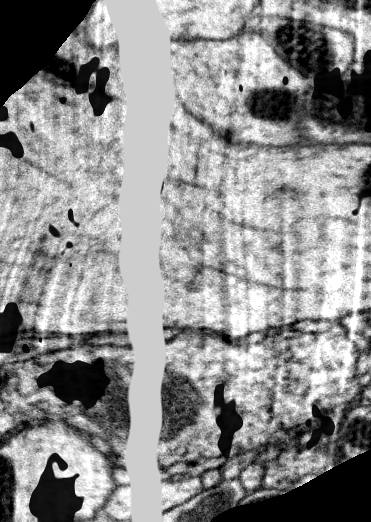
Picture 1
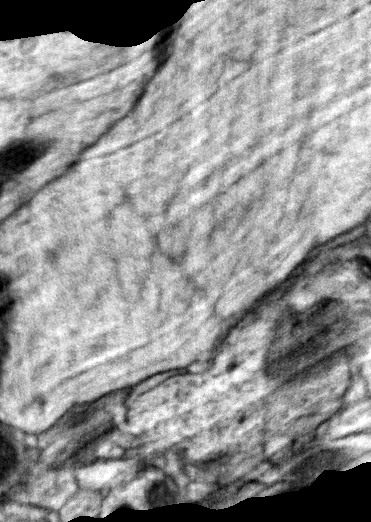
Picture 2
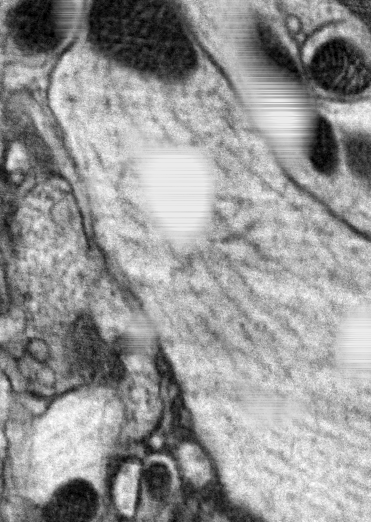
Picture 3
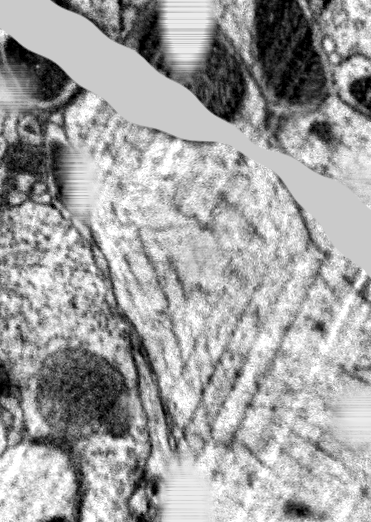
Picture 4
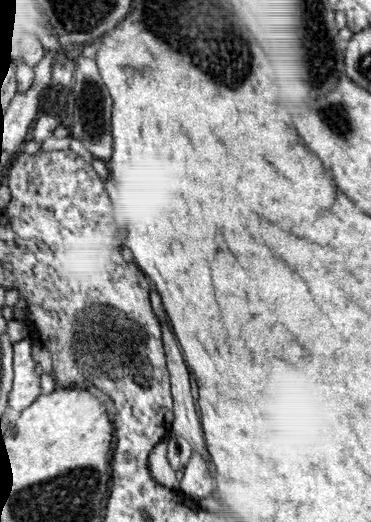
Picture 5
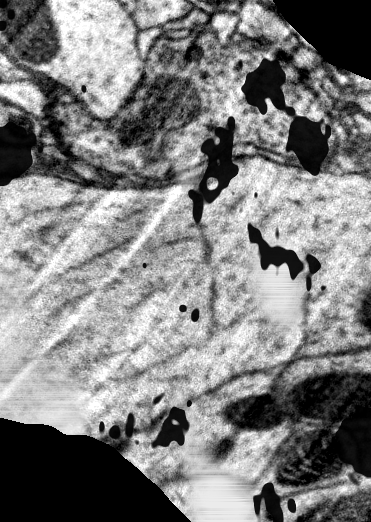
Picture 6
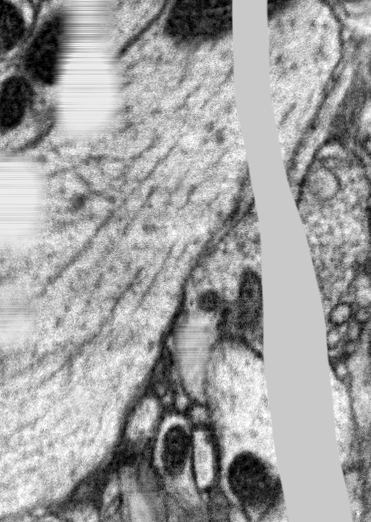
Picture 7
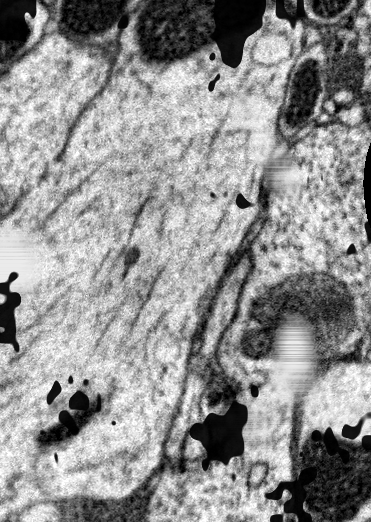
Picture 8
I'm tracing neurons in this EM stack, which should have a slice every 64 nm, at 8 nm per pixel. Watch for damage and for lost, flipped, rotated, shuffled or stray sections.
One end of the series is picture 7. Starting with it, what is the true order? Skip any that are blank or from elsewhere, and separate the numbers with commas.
7, 3, 6, 2, 1, 5, 4, 8

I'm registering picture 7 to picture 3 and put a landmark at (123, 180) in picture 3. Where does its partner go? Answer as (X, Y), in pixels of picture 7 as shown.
(218, 145)

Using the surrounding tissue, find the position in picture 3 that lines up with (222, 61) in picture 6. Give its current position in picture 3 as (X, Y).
(30, 314)

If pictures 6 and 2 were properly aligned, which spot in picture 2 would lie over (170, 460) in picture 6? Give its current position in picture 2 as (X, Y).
(100, 73)

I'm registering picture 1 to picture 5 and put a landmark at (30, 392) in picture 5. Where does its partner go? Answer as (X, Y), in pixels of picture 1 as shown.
(124, 500)

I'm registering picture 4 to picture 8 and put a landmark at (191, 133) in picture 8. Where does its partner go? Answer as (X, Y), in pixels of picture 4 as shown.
(179, 222)

